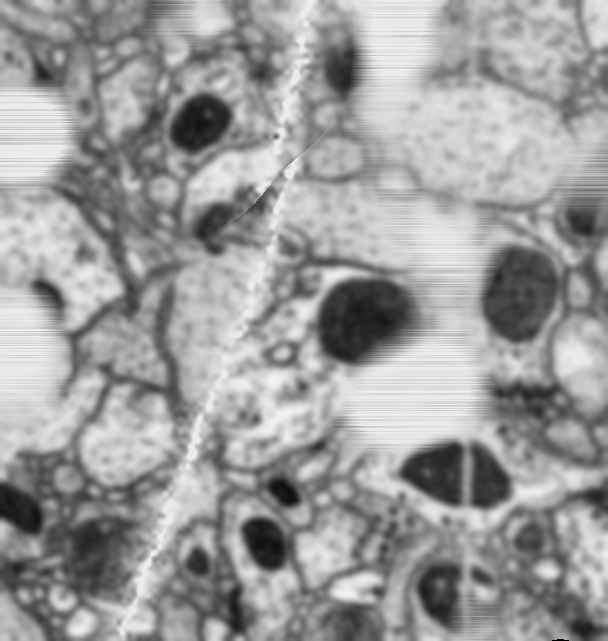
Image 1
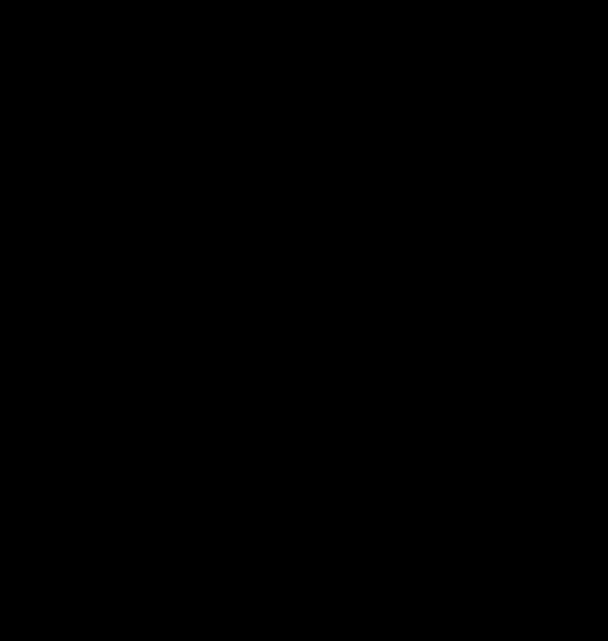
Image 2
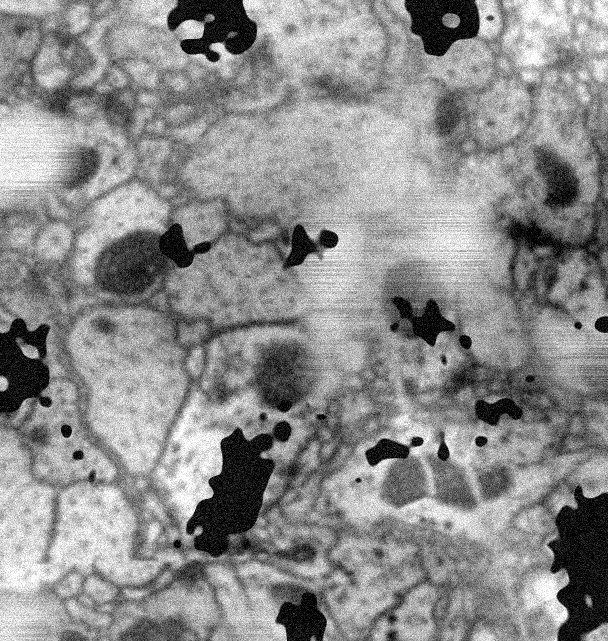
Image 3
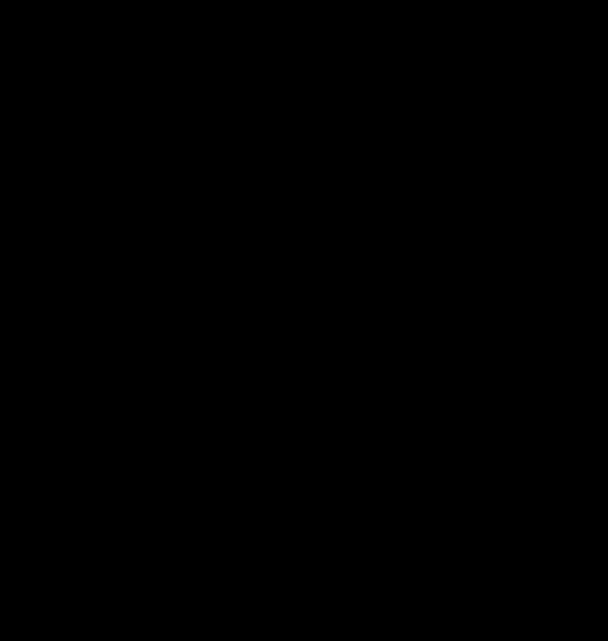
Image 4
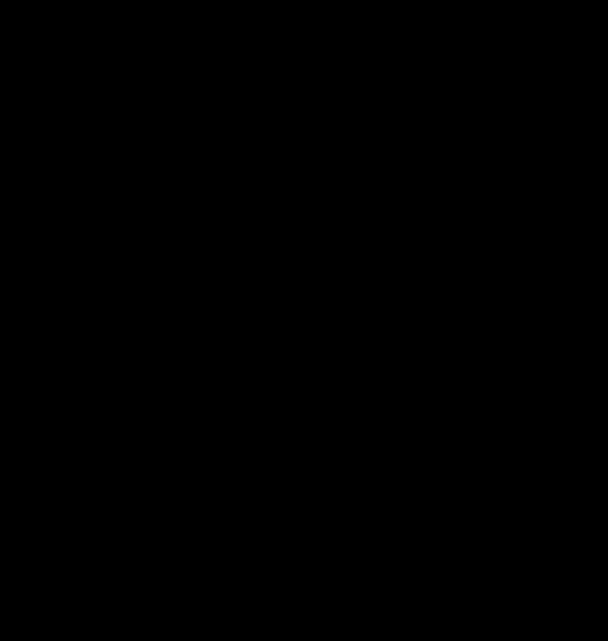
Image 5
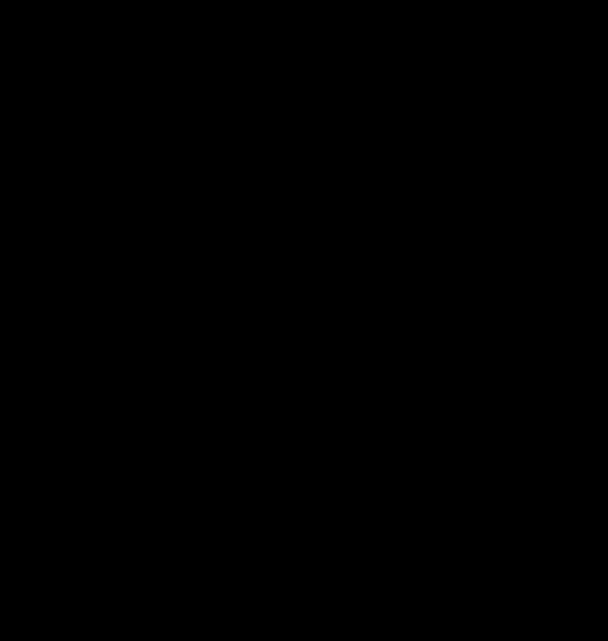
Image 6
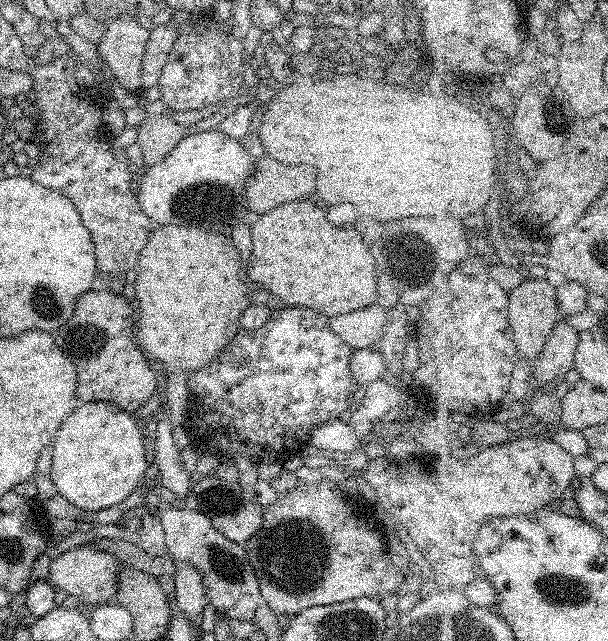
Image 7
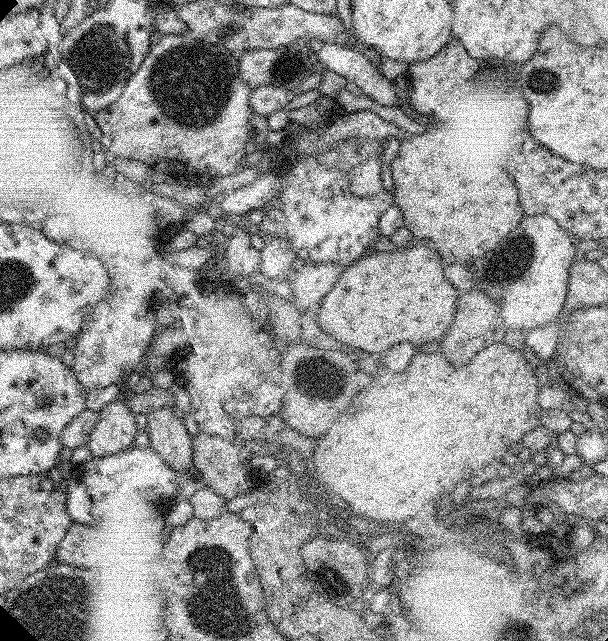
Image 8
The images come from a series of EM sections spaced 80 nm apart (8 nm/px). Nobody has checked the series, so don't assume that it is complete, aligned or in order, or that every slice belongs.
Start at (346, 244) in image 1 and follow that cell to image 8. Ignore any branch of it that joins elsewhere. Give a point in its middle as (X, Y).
(383, 297)

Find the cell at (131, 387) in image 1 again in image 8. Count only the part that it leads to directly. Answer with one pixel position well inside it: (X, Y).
(396, 9)

